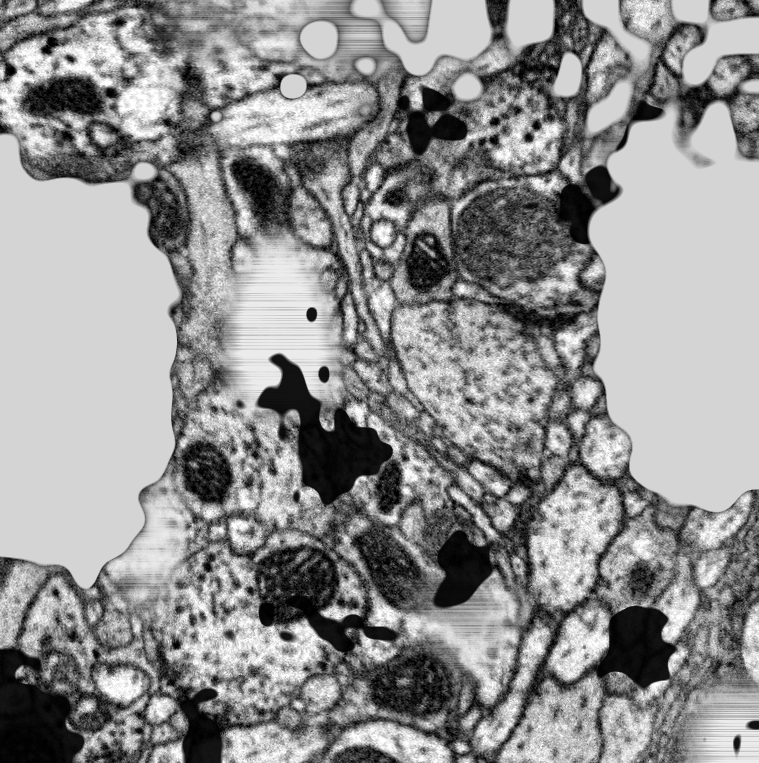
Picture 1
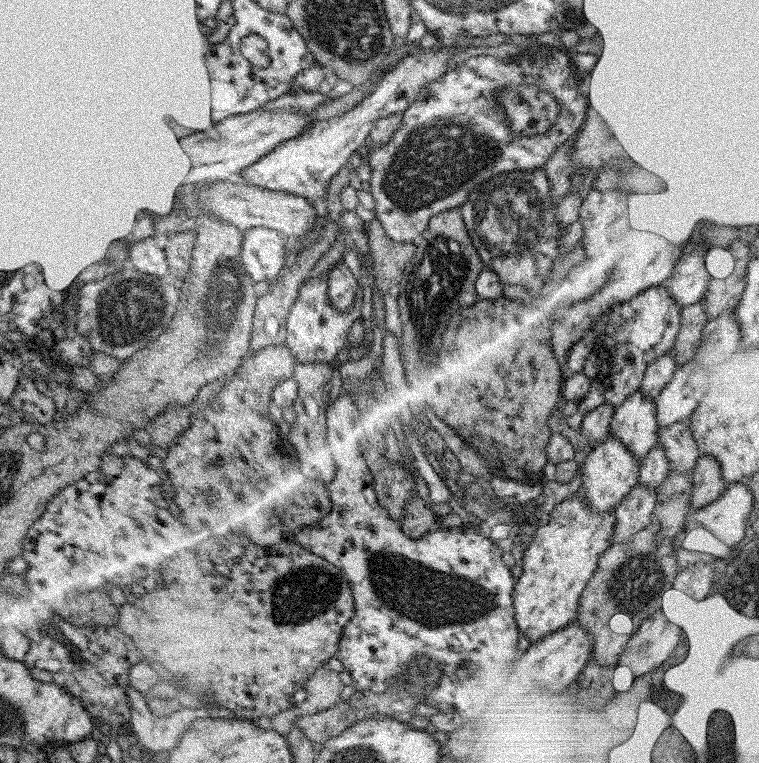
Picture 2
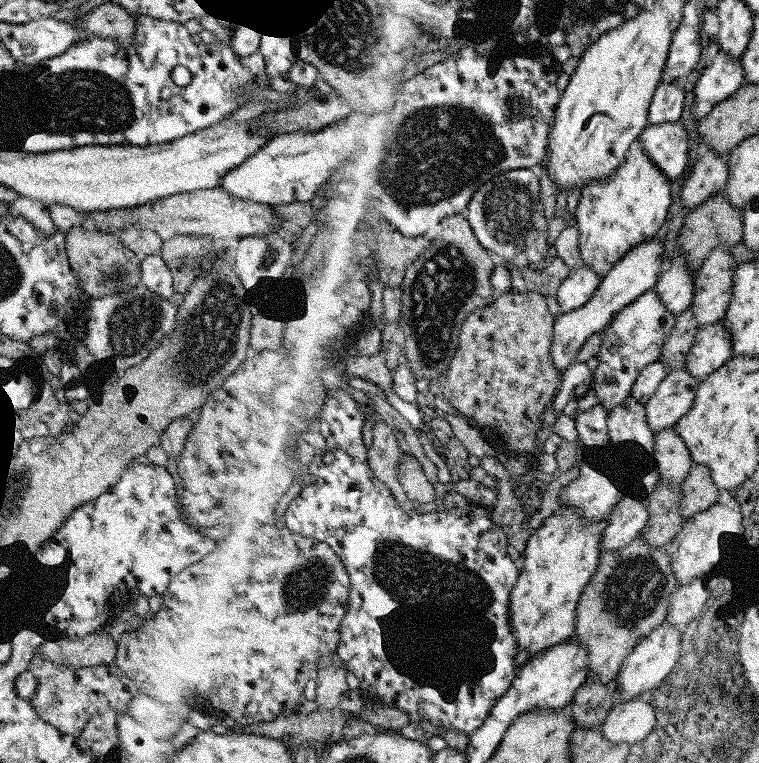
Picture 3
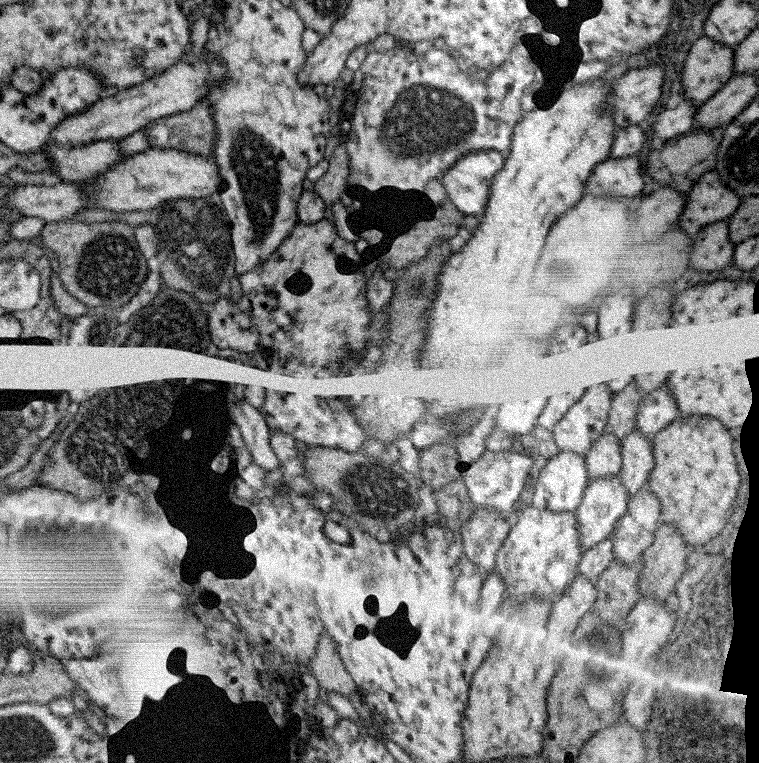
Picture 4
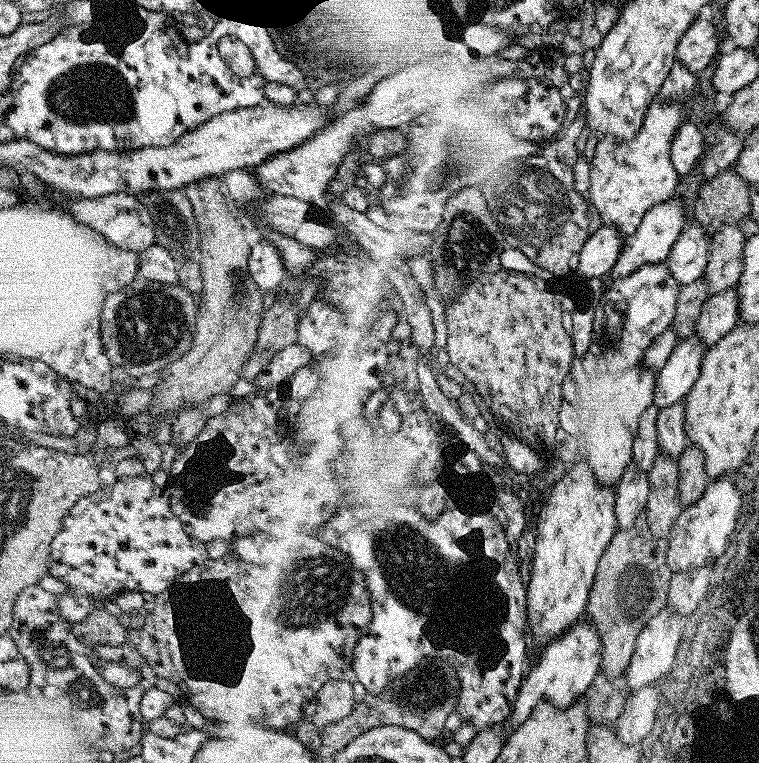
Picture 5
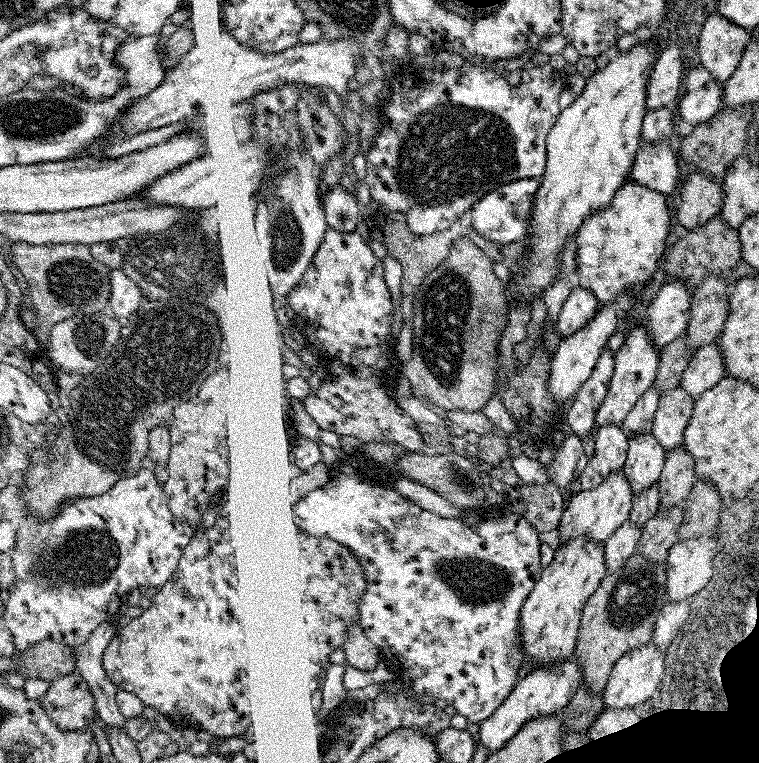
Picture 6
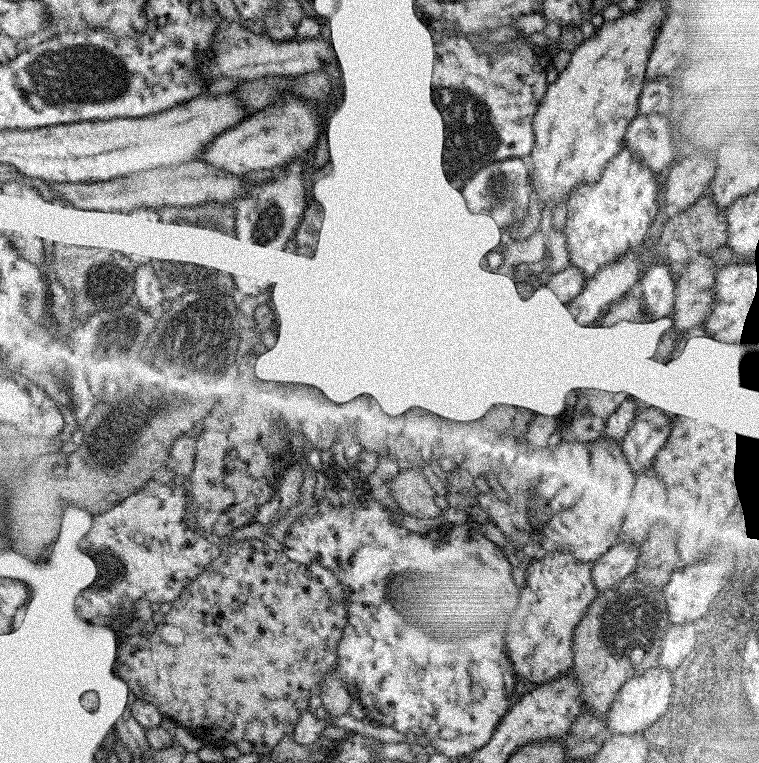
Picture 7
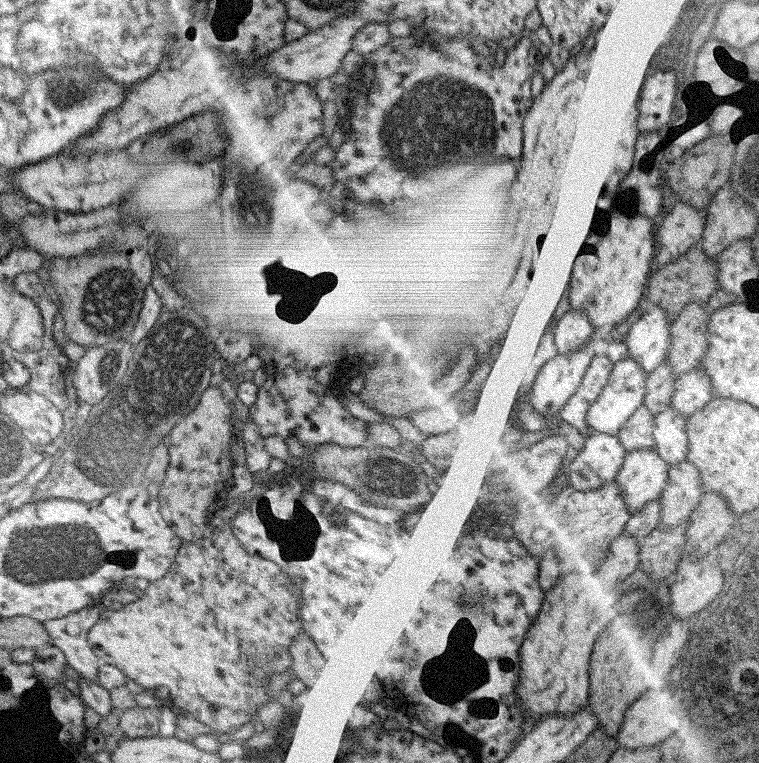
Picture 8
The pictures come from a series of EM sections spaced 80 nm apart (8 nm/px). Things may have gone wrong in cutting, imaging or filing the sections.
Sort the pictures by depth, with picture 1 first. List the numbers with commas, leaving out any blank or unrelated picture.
1, 5, 2, 3, 7, 6, 8, 4

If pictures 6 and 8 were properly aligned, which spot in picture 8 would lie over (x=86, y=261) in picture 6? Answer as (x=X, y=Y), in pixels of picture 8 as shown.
(x=124, y=272)

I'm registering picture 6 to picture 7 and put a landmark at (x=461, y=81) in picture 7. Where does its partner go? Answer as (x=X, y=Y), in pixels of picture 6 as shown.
(x=482, y=102)

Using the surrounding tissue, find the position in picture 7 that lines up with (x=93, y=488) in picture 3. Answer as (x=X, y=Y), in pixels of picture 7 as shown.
(x=99, y=503)

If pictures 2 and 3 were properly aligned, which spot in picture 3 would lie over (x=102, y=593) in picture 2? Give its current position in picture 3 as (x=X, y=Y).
(x=105, y=628)

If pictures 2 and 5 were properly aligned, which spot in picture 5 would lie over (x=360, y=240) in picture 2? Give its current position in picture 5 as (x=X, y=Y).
(x=375, y=239)

